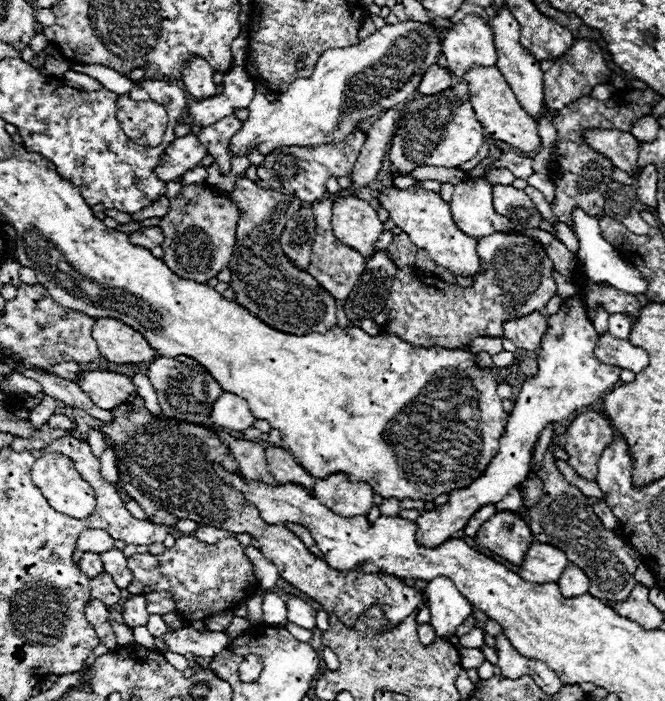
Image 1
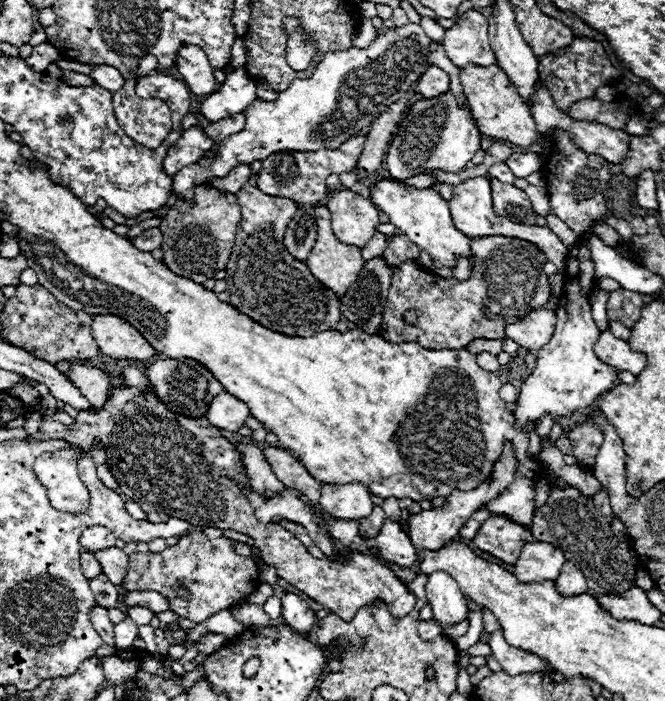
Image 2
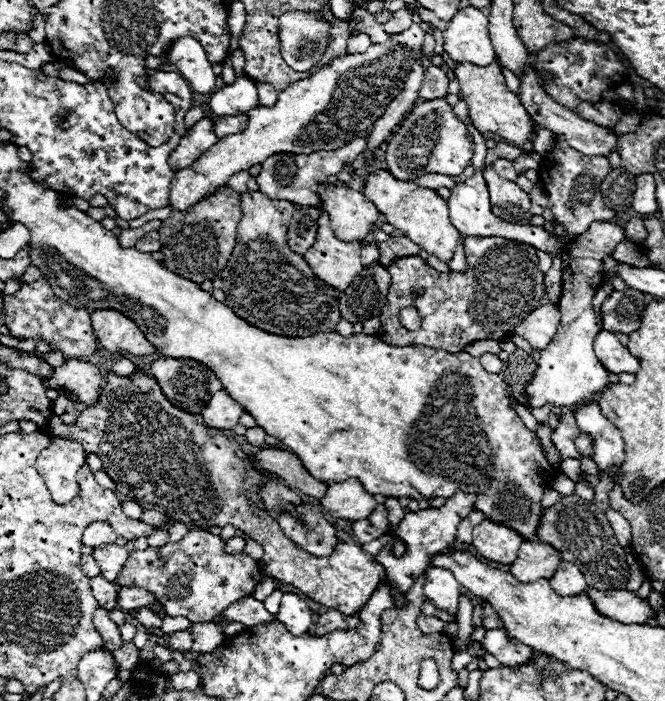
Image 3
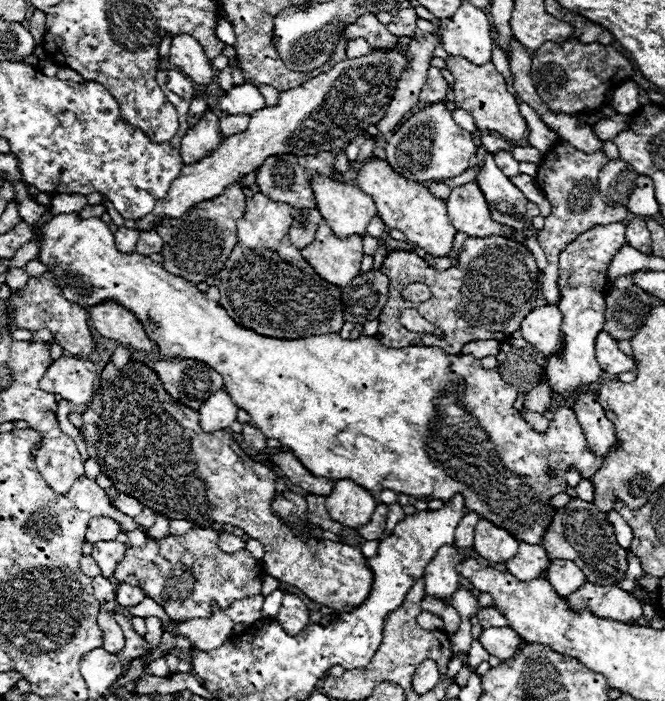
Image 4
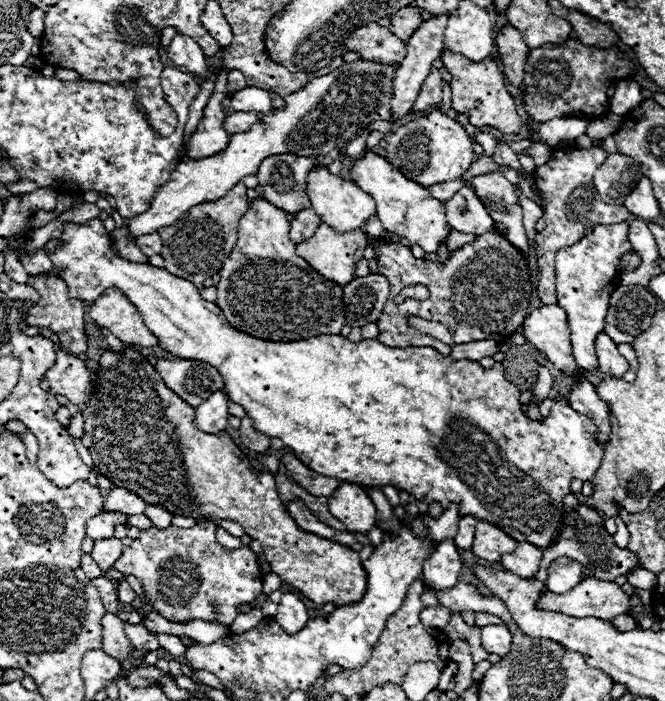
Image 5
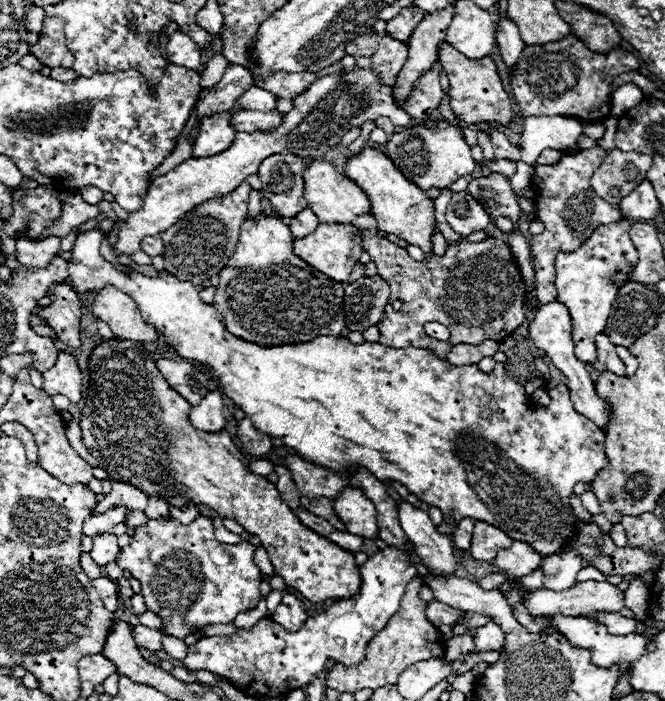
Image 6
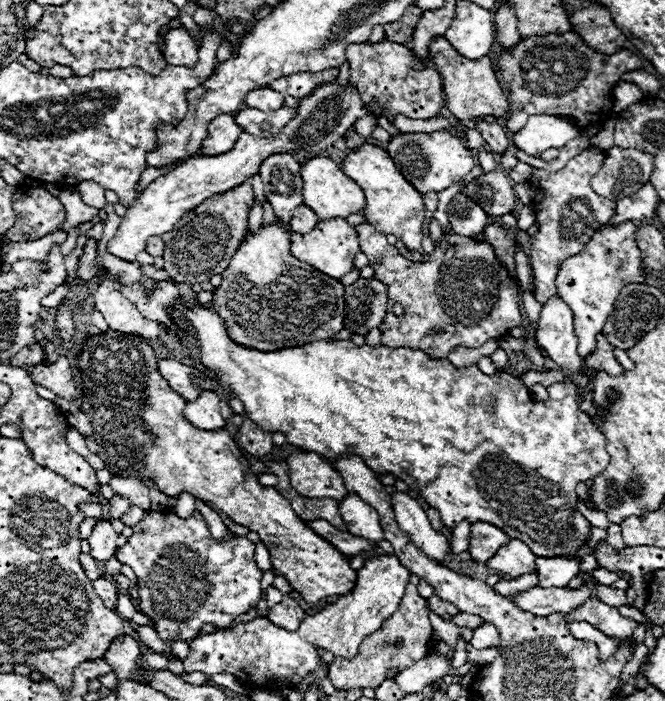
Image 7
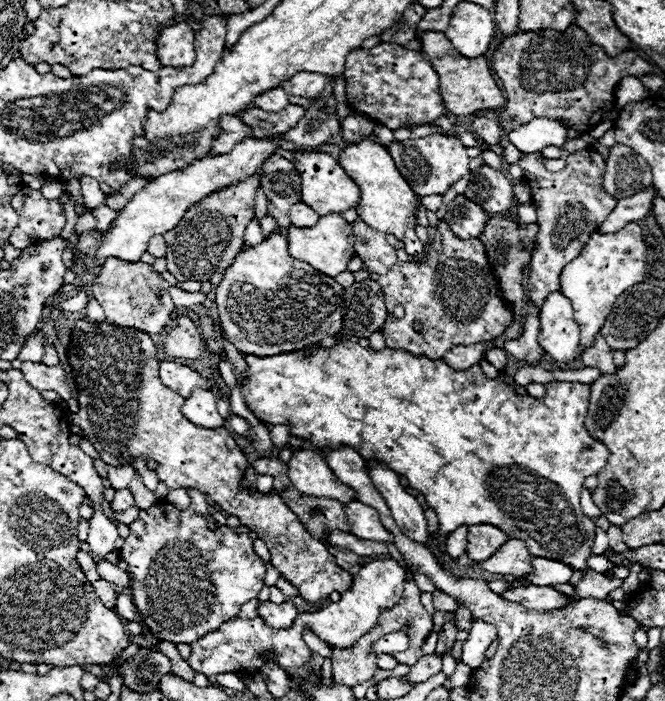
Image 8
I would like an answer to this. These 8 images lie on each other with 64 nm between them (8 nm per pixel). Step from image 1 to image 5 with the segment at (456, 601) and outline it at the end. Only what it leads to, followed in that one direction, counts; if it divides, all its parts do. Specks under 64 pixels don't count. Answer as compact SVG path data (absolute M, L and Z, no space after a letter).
M454 540L440 542L434 550L434 554L424 562L424 584L428 590L446 590L452 588L458 582L462 568L462 558L458 554L458 548Z

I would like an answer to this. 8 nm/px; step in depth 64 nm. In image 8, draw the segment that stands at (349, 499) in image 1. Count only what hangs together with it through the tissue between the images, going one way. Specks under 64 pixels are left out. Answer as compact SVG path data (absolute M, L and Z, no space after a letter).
M352 500L344 504L344 514L350 524L350 532L358 538L366 540L378 540L378 542L392 542L392 536L382 526L378 512L358 500Z

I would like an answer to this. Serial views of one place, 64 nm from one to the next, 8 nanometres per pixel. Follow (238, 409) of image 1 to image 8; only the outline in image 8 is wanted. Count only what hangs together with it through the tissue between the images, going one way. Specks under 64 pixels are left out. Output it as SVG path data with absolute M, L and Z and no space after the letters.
M196 388L190 398L184 400L182 414L196 426L202 428L222 428L224 418L218 414L216 396L210 390Z

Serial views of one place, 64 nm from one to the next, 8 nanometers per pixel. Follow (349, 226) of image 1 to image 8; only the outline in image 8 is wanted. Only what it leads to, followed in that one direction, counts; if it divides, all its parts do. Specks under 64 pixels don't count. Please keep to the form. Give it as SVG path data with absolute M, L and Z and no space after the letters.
M296 152L294 164L298 166L302 178L302 202L314 208L320 216L326 214L342 214L360 204L360 188L344 174L344 168L324 152Z

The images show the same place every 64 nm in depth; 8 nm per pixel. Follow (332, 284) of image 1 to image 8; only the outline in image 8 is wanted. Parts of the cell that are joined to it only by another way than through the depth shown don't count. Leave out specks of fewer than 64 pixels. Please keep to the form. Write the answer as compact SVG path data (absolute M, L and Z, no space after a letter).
M328 214L328 216L320 216L320 220L316 222L316 226L306 228L306 230L298 230L294 226L288 228L288 254L292 258L298 258L302 262L310 262L310 266L314 266L316 270L330 274L330 278L336 278L338 274L348 270L348 262L354 258L354 244L356 244L356 236L352 226L340 216L340 214Z

